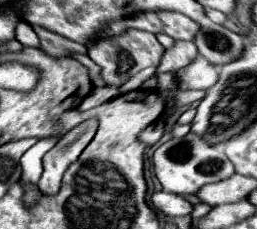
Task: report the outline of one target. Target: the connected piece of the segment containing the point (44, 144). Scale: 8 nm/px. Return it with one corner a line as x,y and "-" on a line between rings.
52,136
42,138
22,156
22,168
24,168
22,182
26,184
26,196
24,196
26,204
32,204
38,198
36,184
42,174
42,156
52,148
52,144
56,144
56,138
52,138

